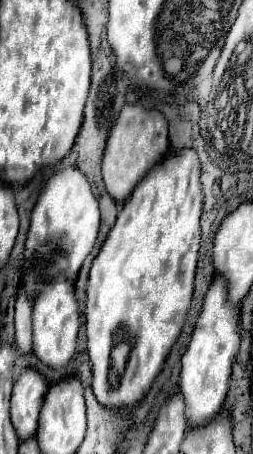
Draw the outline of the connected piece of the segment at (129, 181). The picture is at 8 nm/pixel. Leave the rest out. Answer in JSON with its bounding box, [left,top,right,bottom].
[102,104,168,202]

